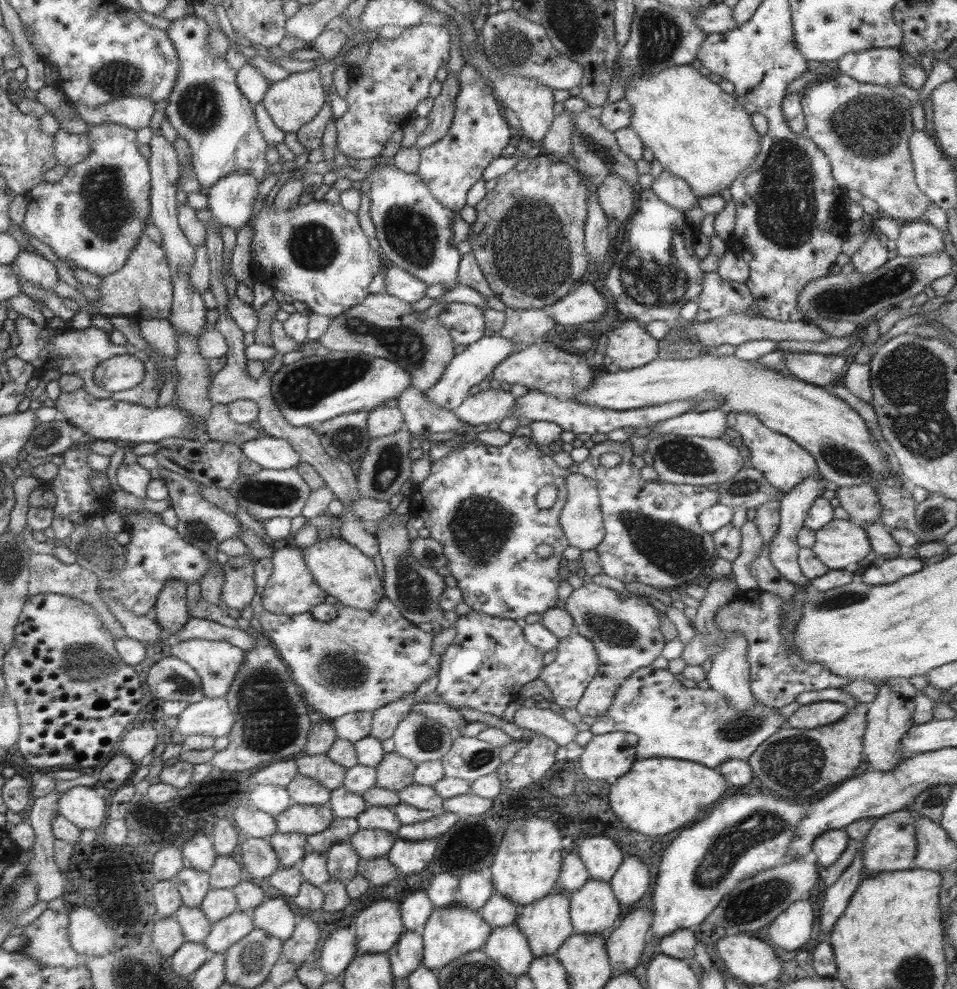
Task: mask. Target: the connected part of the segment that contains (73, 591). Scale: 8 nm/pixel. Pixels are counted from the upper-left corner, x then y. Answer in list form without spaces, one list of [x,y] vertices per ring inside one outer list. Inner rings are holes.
[[[29,552],[27,596],[30,597],[39,593],[53,593],[65,594],[71,596],[71,598],[82,600],[85,604],[89,604],[93,608],[93,612],[97,612],[103,628],[107,628],[113,638],[119,639],[126,636],[123,627],[119,626],[119,622],[115,621],[115,617],[109,612],[107,605],[97,595],[96,585],[99,581],[97,575],[89,572],[89,570],[85,570],[85,568],[79,566],[76,562],[73,564],[64,564],[55,558],[53,554]]]

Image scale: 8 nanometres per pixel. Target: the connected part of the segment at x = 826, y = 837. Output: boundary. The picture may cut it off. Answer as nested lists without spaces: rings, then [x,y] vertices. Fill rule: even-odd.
[[[829,829],[821,832],[813,840],[810,857],[824,867],[831,866],[841,856],[849,839],[848,834],[843,829]]]

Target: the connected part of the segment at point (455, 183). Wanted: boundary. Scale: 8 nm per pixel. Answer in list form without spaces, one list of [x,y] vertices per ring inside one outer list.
[[[463,65],[457,73],[459,92],[453,100],[455,112],[447,133],[428,147],[419,149],[417,174],[424,180],[433,198],[445,208],[457,214],[465,206],[465,196],[469,187],[479,178],[485,166],[501,154],[509,138],[515,133],[505,121],[499,104],[491,94],[479,71],[473,66]]]

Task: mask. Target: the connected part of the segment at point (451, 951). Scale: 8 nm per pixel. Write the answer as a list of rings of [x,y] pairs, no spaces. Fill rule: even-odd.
[[[460,901],[451,906],[434,908],[420,934],[423,944],[420,964],[436,972],[443,965],[449,964],[451,960],[455,960],[467,952],[481,949],[491,929],[489,924],[481,918],[480,913],[467,908]]]

